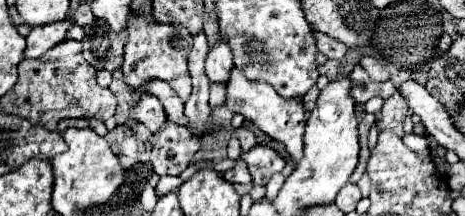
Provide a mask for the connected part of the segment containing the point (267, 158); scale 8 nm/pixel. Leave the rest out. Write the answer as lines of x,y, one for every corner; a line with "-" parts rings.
257,145
251,151
243,153
241,157
247,161
253,183
257,185
267,185
271,175
281,173
285,167
285,159
279,157
271,147
265,147
265,145

